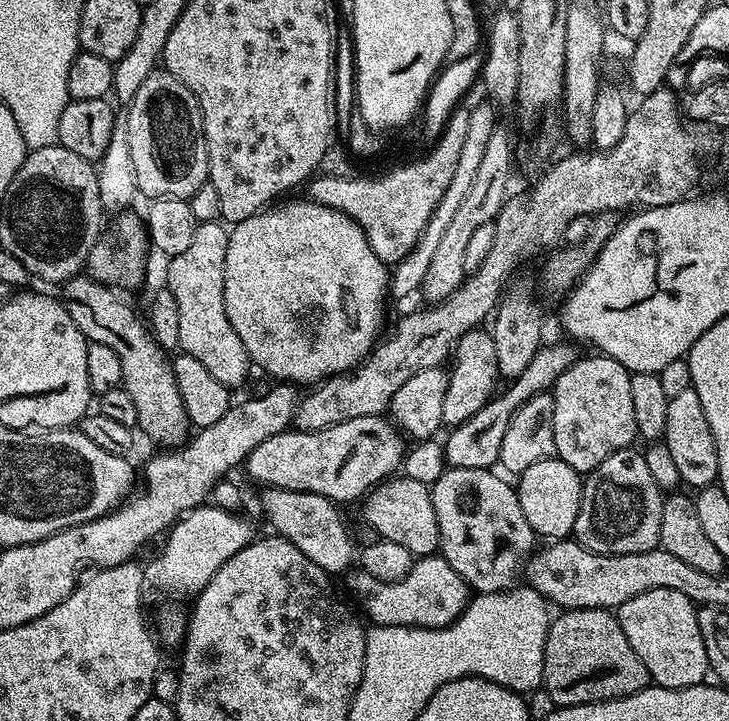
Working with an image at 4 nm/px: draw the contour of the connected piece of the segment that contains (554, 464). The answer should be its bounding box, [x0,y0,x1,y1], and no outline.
[515,458,581,542]

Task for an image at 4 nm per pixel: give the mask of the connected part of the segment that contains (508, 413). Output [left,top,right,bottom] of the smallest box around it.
[442,346,578,470]

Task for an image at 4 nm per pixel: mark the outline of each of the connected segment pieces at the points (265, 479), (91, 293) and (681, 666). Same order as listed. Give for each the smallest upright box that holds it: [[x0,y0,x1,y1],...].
[[246,415,405,506],[58,274,190,444],[618,590,710,688]]

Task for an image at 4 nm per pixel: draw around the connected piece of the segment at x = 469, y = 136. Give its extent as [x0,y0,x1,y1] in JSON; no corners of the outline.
[390,106,498,297]

